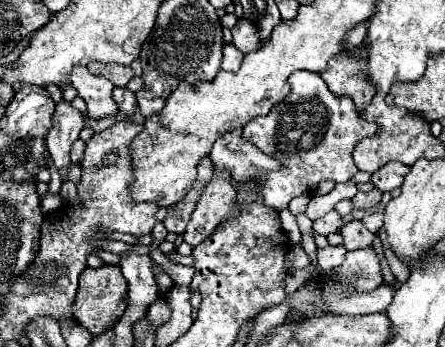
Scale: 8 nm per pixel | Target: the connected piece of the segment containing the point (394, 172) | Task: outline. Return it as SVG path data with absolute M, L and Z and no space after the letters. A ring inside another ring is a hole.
M390 161L384 167L380 167L380 171L376 171L372 175L372 183L380 191L392 191L392 189L396 189L396 187L402 185L402 181L408 175L408 171L410 171L408 165L398 163L398 161Z

